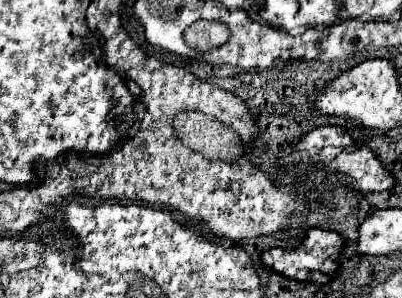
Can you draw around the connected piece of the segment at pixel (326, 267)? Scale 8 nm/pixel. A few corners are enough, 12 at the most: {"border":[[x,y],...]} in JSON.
{"border":[[304,230],[296,248],[268,248],[262,266],[294,280],[328,282],[344,240]]}

